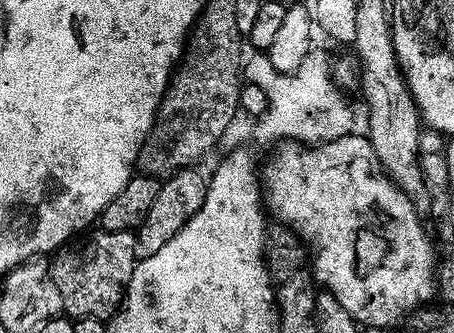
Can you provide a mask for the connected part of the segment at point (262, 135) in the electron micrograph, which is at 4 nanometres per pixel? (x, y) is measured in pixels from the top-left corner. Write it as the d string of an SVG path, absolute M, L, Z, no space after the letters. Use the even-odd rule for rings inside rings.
M310 49L294 73L276 71L264 53L252 54L242 65L242 77L246 83L259 86L269 102L267 110L252 123L251 136L257 143L272 145L284 140L301 144L329 143L356 131L355 114L335 86L329 58L323 51Z

